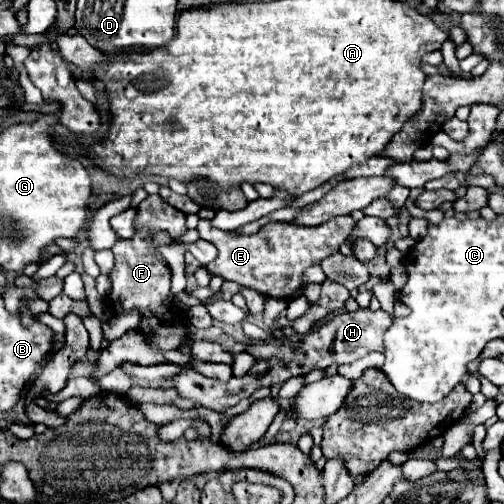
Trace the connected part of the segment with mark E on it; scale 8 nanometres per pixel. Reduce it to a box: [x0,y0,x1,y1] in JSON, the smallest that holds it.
[198,216,356,300]

